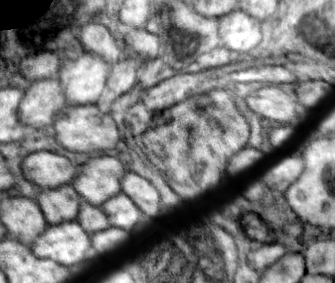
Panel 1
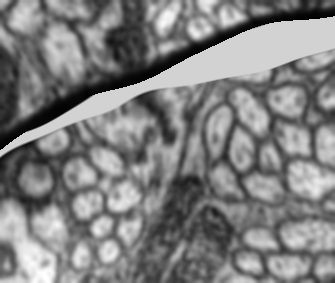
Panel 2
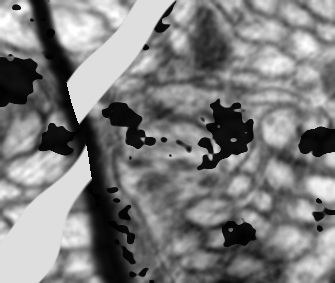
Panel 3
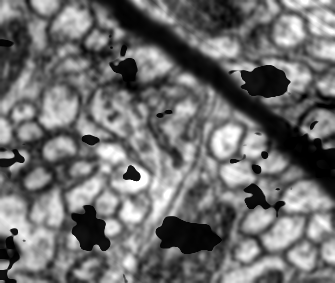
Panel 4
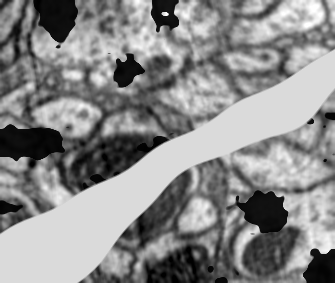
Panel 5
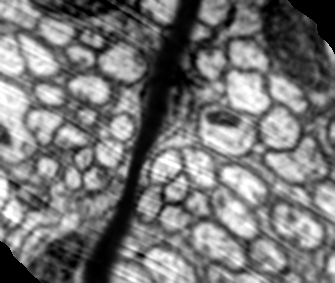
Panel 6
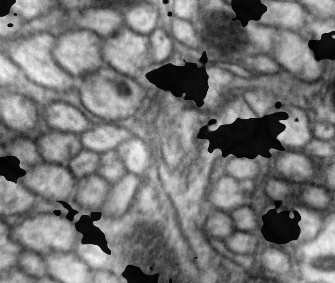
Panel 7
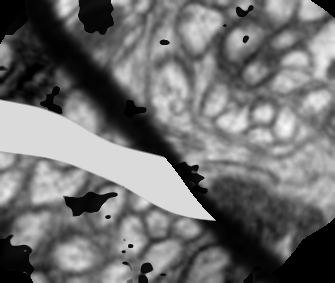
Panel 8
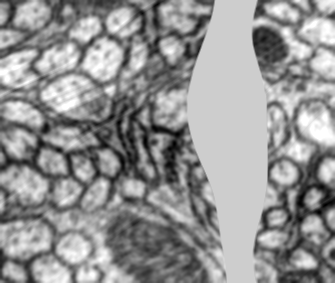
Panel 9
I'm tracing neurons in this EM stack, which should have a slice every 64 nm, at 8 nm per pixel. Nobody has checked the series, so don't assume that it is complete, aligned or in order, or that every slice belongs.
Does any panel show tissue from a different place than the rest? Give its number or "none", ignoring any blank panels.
5

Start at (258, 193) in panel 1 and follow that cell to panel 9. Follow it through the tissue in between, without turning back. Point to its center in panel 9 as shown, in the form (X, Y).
(302, 258)

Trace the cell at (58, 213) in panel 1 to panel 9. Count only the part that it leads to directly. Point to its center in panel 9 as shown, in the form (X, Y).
(17, 144)

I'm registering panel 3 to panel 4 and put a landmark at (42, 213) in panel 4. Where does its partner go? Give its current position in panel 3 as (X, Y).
(308, 246)

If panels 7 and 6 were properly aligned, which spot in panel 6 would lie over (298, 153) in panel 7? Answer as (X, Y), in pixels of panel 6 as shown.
(93, 74)

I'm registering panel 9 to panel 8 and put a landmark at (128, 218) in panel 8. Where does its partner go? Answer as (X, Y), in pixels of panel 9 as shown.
(23, 130)

